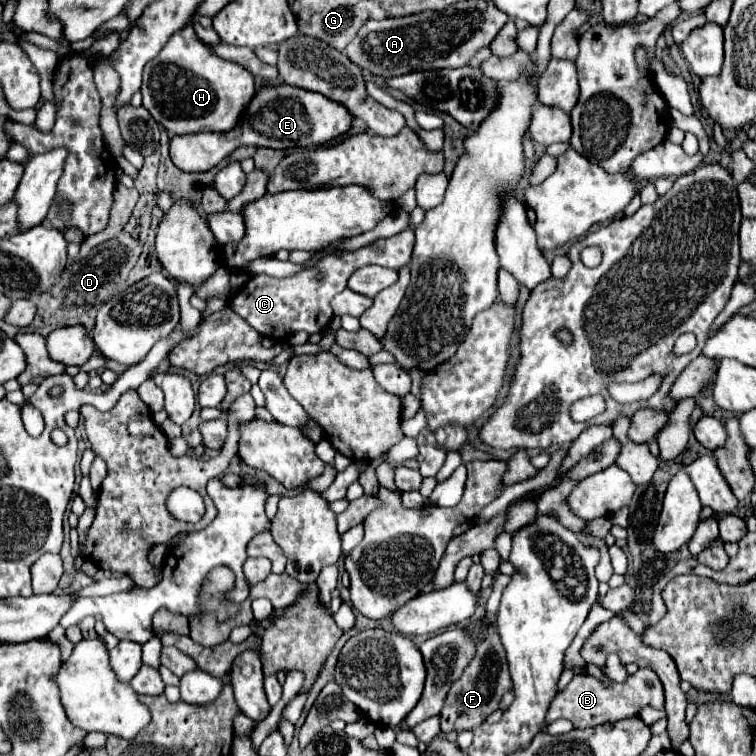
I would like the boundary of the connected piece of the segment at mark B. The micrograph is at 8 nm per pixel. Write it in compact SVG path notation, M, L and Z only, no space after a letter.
M638 669L636 673L628 675L624 683L610 681L610 685L604 685L604 681L598 677L580 673L574 675L574 679L566 685L566 689L552 701L548 711L548 723L556 721L558 717L564 717L572 721L576 729L586 729L586 727L596 727L596 725L616 723L620 719L636 717L640 709L646 705L654 709L664 709L664 689L660 685L658 675L652 669Z

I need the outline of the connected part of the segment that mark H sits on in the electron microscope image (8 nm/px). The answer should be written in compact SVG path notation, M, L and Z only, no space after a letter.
M192 25L176 31L164 49L144 67L142 105L170 133L192 135L202 131L224 133L236 127L244 107L256 95L254 77L240 65L220 59L198 39Z

